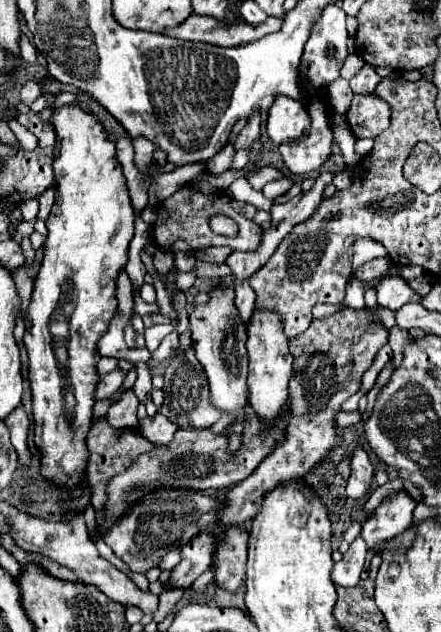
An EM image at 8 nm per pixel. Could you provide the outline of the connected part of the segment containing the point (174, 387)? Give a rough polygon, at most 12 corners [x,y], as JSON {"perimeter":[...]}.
{"perimeter":[[193,347],[165,367],[159,409],[179,427],[211,427],[207,375]]}

